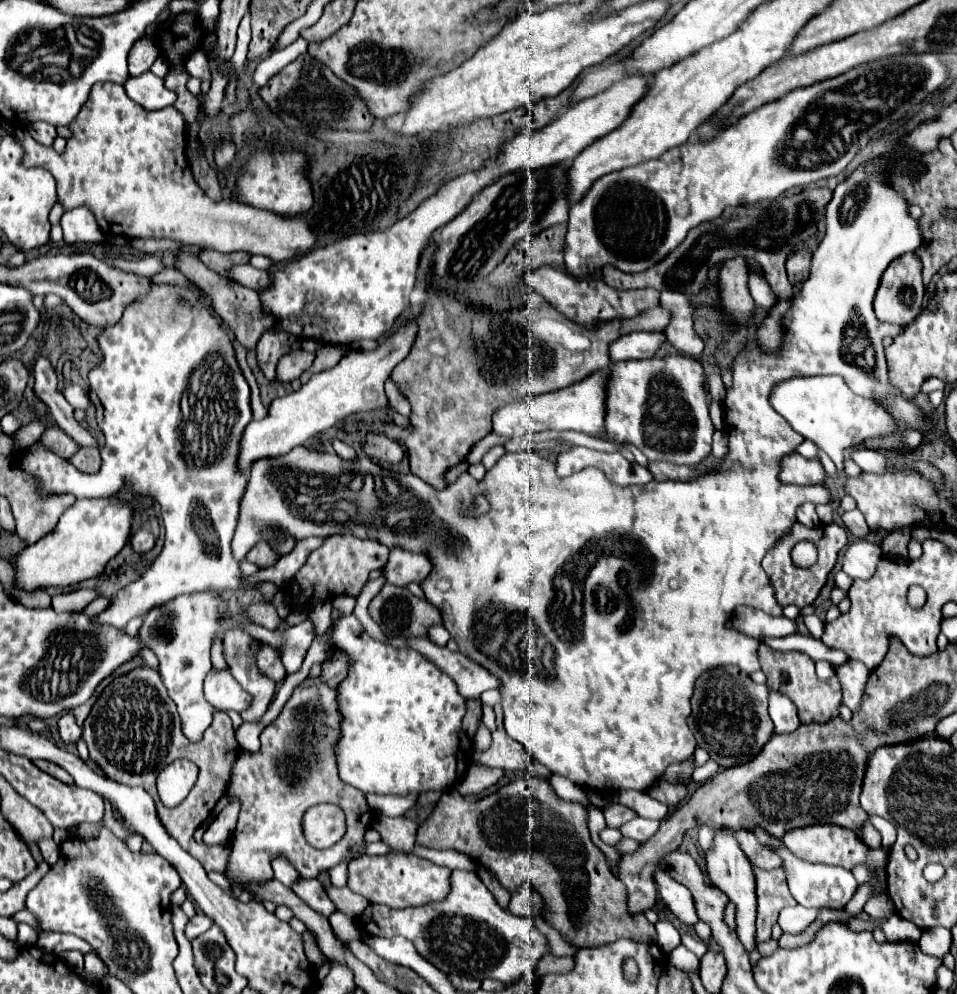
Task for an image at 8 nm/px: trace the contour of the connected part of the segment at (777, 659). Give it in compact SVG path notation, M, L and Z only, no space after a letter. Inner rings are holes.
M760 644L758 658L762 672L766 674L766 684L770 690L776 690L790 700L794 700L798 708L798 716L802 722L824 722L838 716L838 708L842 702L840 680L832 676L830 680L820 680L814 672L814 662L804 652L774 652L766 644Z

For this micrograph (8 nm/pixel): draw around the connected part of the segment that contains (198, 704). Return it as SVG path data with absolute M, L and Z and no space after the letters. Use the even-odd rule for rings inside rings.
M196 592L178 596L176 600L164 604L162 608L152 608L148 612L144 626L140 628L140 636L160 660L160 676L178 708L182 720L182 732L190 742L202 740L202 734L212 724L212 716L216 712L216 708L210 706L204 698L202 682L208 670L212 668L210 646L216 636L218 616L224 612L224 606L226 602L220 600L214 592Z

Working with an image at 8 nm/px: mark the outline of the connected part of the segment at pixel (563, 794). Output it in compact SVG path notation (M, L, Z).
M552 774L552 776L550 776L550 784L552 784L552 788L558 792L560 798L578 802L578 804L582 804L584 808L590 804L588 796L586 796L574 782L570 782L568 778L562 778L562 776L558 776L558 774Z

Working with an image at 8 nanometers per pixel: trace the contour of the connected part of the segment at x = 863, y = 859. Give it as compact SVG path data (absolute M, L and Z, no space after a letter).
M814 824L808 828L794 828L792 832L786 832L782 836L782 840L784 840L786 848L802 860L842 866L846 870L854 870L858 864L864 868L870 868L870 870L872 868L884 868L886 860L888 860L888 852L884 848L872 850L856 836L856 832L852 832L848 828L840 828L836 824Z

